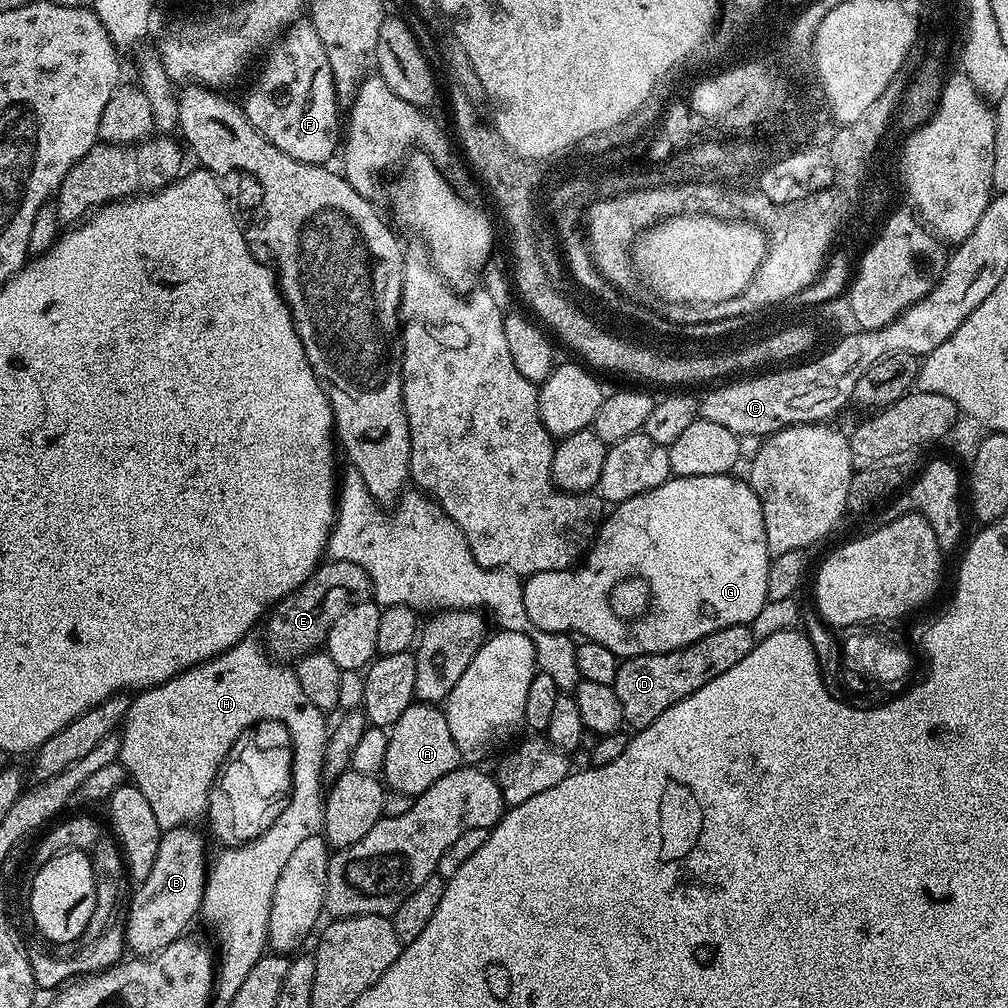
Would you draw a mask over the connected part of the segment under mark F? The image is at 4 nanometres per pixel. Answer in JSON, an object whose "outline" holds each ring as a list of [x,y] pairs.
{"outline":[[[300,18],[284,28],[263,60],[264,65],[261,66],[248,97],[242,100],[250,126],[254,126],[254,130],[261,132],[271,144],[278,146],[282,154],[290,154],[290,158],[298,162],[327,165],[328,159],[335,152],[337,155],[342,144],[342,105],[336,101],[334,74],[330,74],[326,46],[322,46],[322,38],[318,38],[318,30],[314,30],[311,19]]]}

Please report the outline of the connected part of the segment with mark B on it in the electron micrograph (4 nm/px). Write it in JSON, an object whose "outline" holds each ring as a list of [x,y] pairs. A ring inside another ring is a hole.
{"outline":[[[181,826],[165,831],[160,838],[158,858],[154,858],[154,866],[146,878],[135,885],[127,902],[127,920],[125,922],[124,939],[129,949],[137,957],[153,956],[158,950],[170,946],[170,942],[181,939],[192,919],[200,913],[200,903],[204,897],[204,887],[208,884],[210,856],[204,853],[204,840],[195,832],[195,827]]]}

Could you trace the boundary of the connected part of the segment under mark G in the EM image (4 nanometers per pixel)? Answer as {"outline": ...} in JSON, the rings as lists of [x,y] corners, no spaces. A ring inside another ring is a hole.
{"outline":[[[736,474],[672,476],[662,486],[615,505],[607,513],[604,523],[600,525],[600,530],[596,533],[596,539],[592,541],[592,547],[588,549],[579,566],[573,566],[562,572],[539,572],[527,577],[523,581],[526,614],[530,614],[533,628],[540,628],[544,632],[572,634],[581,632],[581,637],[584,640],[598,642],[602,646],[606,646],[606,650],[610,650],[615,656],[621,658],[673,652],[679,648],[685,648],[687,644],[698,642],[698,638],[706,638],[706,634],[714,634],[714,630],[722,630],[726,626],[735,624],[751,625],[752,620],[758,618],[758,610],[762,610],[762,606],[769,601],[766,590],[766,574],[769,563],[762,506],[760,499],[756,497],[756,491],[752,489],[747,479],[740,477],[739,480]]]}

